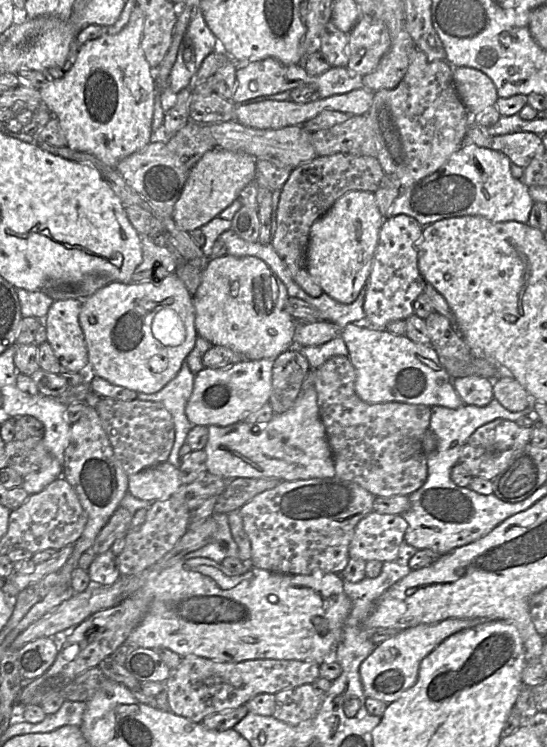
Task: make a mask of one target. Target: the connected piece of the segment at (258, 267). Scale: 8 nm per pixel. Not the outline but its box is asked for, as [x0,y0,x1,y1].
[193,255,296,360]

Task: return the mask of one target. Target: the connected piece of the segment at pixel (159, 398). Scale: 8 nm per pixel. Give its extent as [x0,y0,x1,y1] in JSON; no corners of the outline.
[137,363,195,468]

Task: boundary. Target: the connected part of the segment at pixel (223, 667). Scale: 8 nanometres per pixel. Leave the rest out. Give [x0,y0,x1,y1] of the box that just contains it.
[165,655,319,723]

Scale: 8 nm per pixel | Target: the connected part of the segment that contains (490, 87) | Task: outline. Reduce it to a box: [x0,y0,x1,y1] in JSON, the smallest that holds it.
[453,67,497,115]

